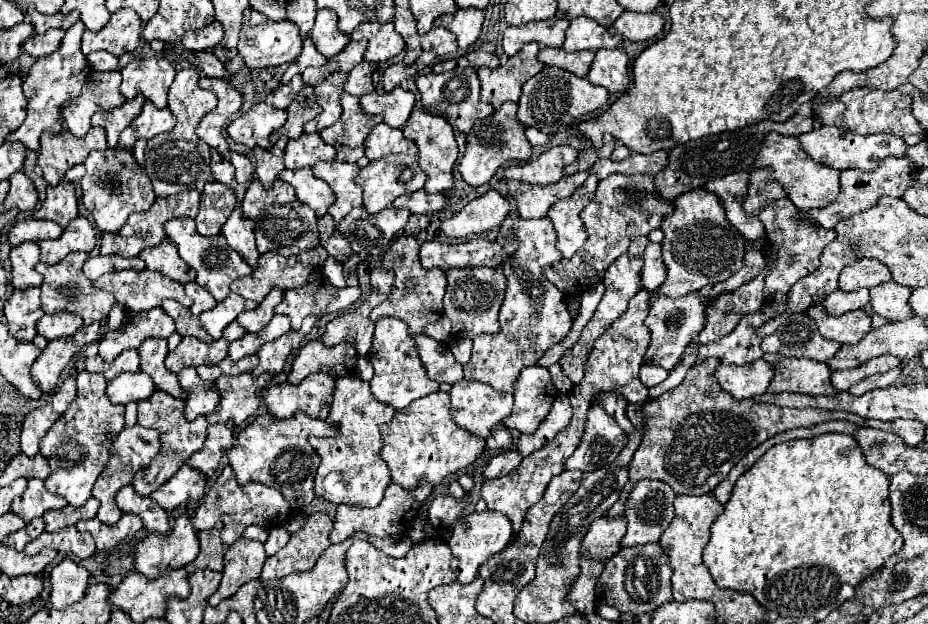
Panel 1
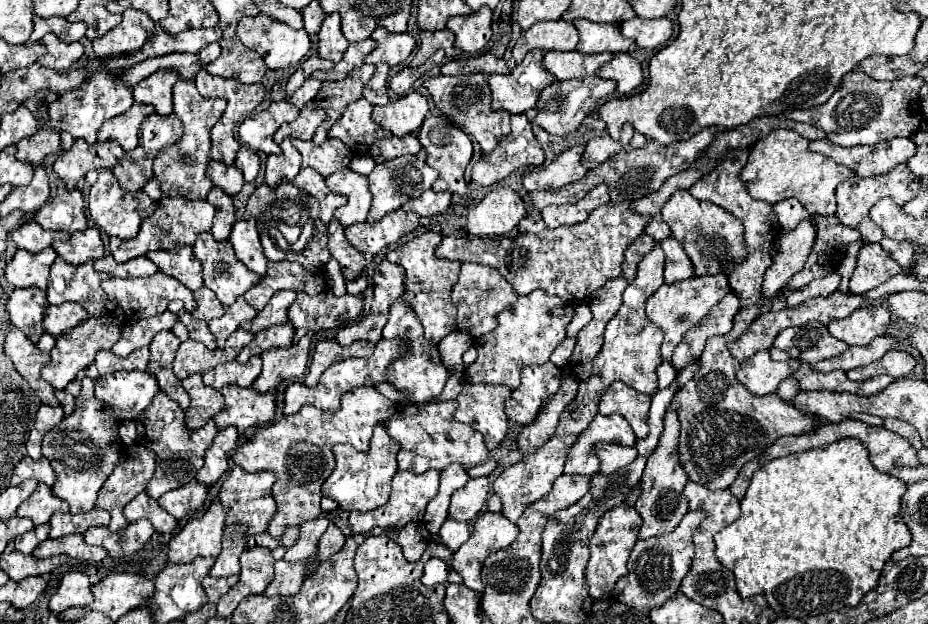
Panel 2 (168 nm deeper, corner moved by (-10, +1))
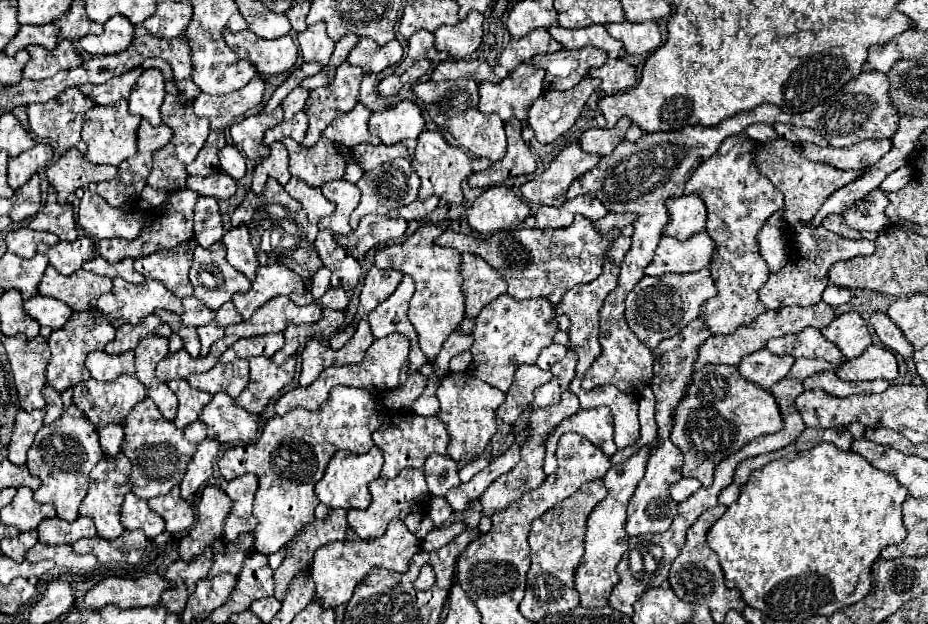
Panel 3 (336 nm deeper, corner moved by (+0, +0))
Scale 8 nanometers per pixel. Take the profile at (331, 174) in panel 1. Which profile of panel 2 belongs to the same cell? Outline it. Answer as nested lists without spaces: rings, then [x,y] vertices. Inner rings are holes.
[[[343,168],[327,178],[327,188],[331,192],[347,196],[347,204],[335,210],[335,218],[341,222],[341,226],[351,226],[365,222],[365,216],[371,208],[371,192],[367,186],[367,178],[361,174],[355,174],[349,168]]]

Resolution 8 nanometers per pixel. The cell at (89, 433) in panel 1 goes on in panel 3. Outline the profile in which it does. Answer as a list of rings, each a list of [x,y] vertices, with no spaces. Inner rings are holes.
[[[69,405],[65,413],[53,421],[53,425],[43,425],[27,453],[27,467],[33,475],[41,479],[41,487],[35,491],[33,499],[39,503],[51,503],[57,509],[57,517],[73,521],[79,517],[79,505],[89,491],[89,473],[103,459],[99,447],[99,435],[91,421],[85,421],[75,405]]]

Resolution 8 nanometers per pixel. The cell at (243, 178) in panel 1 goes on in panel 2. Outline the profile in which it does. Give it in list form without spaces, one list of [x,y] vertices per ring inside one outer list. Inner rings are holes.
[[[243,144],[243,146],[239,148],[237,156],[235,156],[235,166],[243,172],[245,180],[251,182],[251,180],[255,180],[255,176],[257,176],[257,172],[259,172],[259,158],[257,158],[257,154],[255,154],[251,148],[247,148],[247,146]]]

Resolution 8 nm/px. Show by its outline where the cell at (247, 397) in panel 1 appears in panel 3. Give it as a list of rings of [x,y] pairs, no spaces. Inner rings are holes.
[[[215,393],[211,403],[201,409],[199,421],[207,425],[207,435],[221,443],[253,441],[259,433],[257,417],[235,405],[227,393]]]

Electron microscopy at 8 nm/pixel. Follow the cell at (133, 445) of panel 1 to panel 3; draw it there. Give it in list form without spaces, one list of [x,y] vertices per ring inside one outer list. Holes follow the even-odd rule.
[[[117,453],[115,457],[103,457],[103,461],[91,471],[89,493],[83,499],[79,513],[85,517],[91,517],[95,521],[97,535],[103,539],[115,539],[125,531],[119,521],[119,509],[121,509],[123,497],[131,491],[129,489],[129,473],[131,473],[131,465],[129,465],[129,457],[125,457],[125,453]]]

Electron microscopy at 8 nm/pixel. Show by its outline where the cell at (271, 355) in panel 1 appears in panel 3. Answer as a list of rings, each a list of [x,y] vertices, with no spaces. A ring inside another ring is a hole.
[[[265,357],[249,359],[251,365],[249,383],[247,389],[243,389],[241,395],[235,399],[235,403],[251,411],[253,415],[259,415],[269,403],[269,399],[293,381],[295,363],[297,363],[295,357],[289,357],[283,365],[277,365]]]

